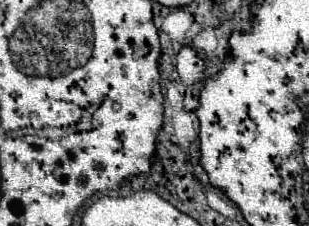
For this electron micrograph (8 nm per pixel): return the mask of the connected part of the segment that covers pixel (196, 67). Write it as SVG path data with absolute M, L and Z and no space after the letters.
M184 46L180 52L174 54L174 66L184 84L196 84L204 72L204 62L190 46Z

